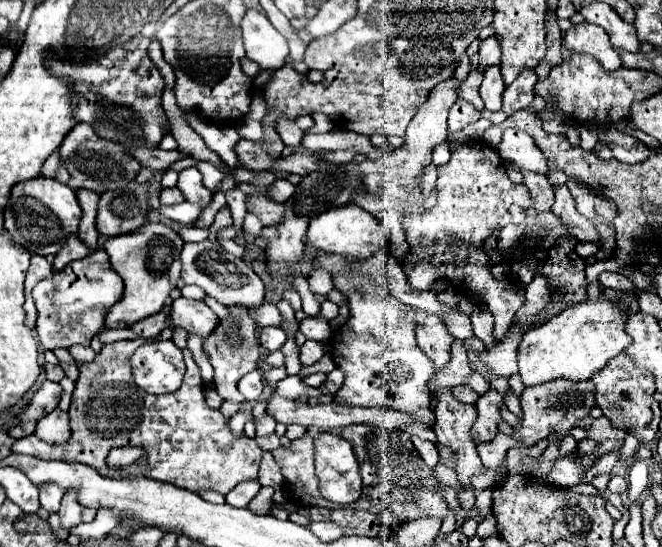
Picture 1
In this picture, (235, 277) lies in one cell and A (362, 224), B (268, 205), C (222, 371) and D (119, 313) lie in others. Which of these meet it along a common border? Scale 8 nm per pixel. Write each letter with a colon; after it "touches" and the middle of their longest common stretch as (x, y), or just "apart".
A: apart
B: apart
C: touches (239, 304)
D: touches (180, 260)

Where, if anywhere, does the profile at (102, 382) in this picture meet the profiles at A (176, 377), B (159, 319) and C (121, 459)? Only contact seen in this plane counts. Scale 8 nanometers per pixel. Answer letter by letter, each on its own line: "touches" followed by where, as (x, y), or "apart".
A: touches (146, 390)
B: touches (147, 338)
C: touches (132, 445)

